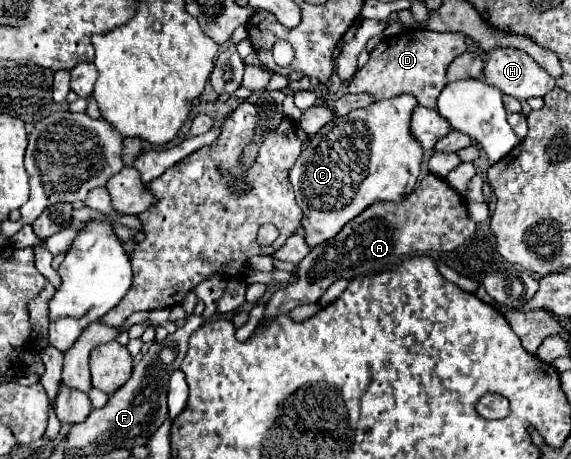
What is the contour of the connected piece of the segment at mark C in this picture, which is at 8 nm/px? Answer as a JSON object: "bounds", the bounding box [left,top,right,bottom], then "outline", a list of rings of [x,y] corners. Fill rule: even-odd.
{"bounds":[290,95,424,248],"outline":[[[398,95],[332,119],[304,147],[290,171],[296,203],[304,211],[302,229],[312,248],[332,239],[374,201],[406,199],[418,179],[424,151],[410,131],[416,97]]]}

